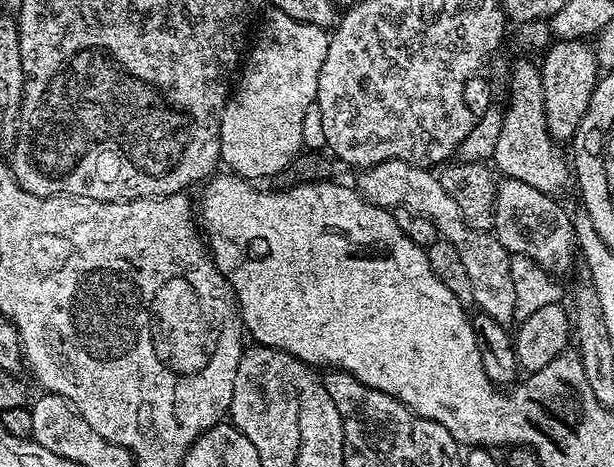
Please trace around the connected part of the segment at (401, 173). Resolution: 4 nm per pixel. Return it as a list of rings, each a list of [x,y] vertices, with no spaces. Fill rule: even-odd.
[[[387,159],[373,167],[363,168],[357,175],[360,176],[355,186],[368,202],[385,209],[405,207],[410,209],[410,213],[419,213],[421,217],[430,217],[430,221],[434,221],[437,236],[450,241],[450,245],[458,249],[458,257],[462,257],[462,266],[470,277],[470,285],[474,285],[474,304],[483,314],[505,325],[516,319],[514,277],[510,277],[512,259],[508,251],[495,234],[470,229],[470,225],[466,225],[466,217],[462,217],[450,193],[442,189],[439,174],[435,170],[406,161]]]

